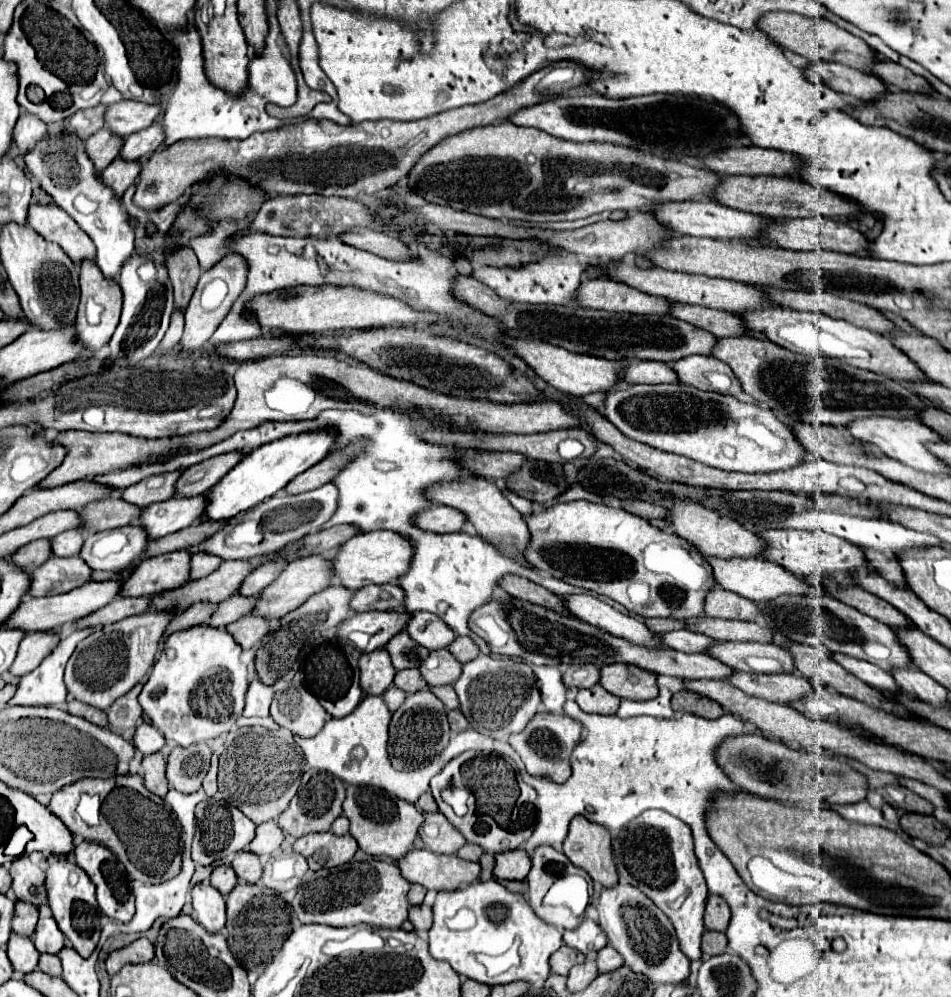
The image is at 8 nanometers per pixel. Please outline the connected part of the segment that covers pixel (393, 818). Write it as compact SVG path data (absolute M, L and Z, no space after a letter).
M356 785L346 787L342 813L350 821L350 835L358 841L364 853L378 855L378 857L384 855L394 861L414 849L418 827L424 821L424 815L412 803L392 797L386 791L376 787L356 787Z

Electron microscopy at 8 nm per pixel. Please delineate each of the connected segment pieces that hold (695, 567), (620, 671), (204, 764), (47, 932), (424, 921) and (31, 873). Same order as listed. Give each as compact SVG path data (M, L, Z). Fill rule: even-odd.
M590 501L554 503L544 511L524 517L530 529L530 545L524 559L534 569L562 579L564 583L606 595L628 611L642 617L694 619L704 611L704 597L716 585L712 567L688 541L652 527L646 519L624 509ZM638 579L650 585L650 601L638 607L628 597L628 581Z
M614 663L600 669L598 681L608 693L620 699L634 699L634 701L648 701L658 695L656 675L644 671L634 665Z
M196 743L190 747L174 747L168 757L166 779L180 793L194 793L202 787L202 779L210 767L210 747Z
M42 917L38 921L38 927L36 927L32 941L40 953L58 955L66 943L66 937L62 937L62 931L58 929L58 925L52 917Z
M426 903L412 905L410 907L410 921L418 933L426 933L432 927L432 909Z
M22 855L16 861L12 861L10 875L12 875L12 891L18 901L26 901L38 909L42 905L48 905L44 871L28 855Z

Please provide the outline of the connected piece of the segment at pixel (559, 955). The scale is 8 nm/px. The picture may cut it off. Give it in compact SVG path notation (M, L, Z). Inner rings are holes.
M562 945L556 953L552 953L550 957L550 967L552 967L552 973L558 973L558 975L568 975L568 971L578 965L582 961L582 955L566 945Z

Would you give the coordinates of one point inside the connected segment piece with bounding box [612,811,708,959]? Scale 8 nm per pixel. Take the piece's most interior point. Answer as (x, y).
(655, 853)

